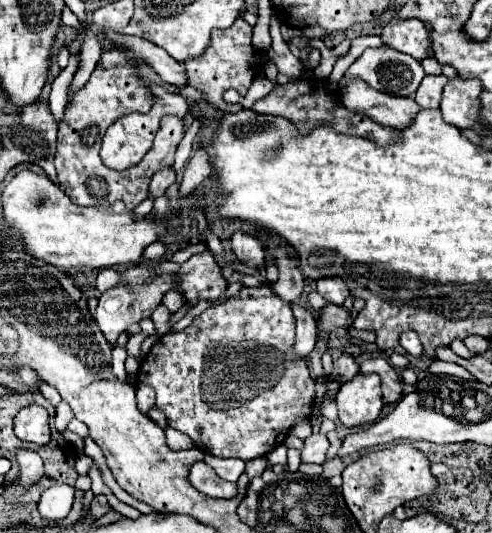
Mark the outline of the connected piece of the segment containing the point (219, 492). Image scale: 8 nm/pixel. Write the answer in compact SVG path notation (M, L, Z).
M196 461L190 467L188 481L192 483L194 489L202 491L208 497L228 499L228 497L234 497L234 493L236 493L236 483L228 483L228 481L218 479L216 473L214 473L214 469L210 469L204 461Z

